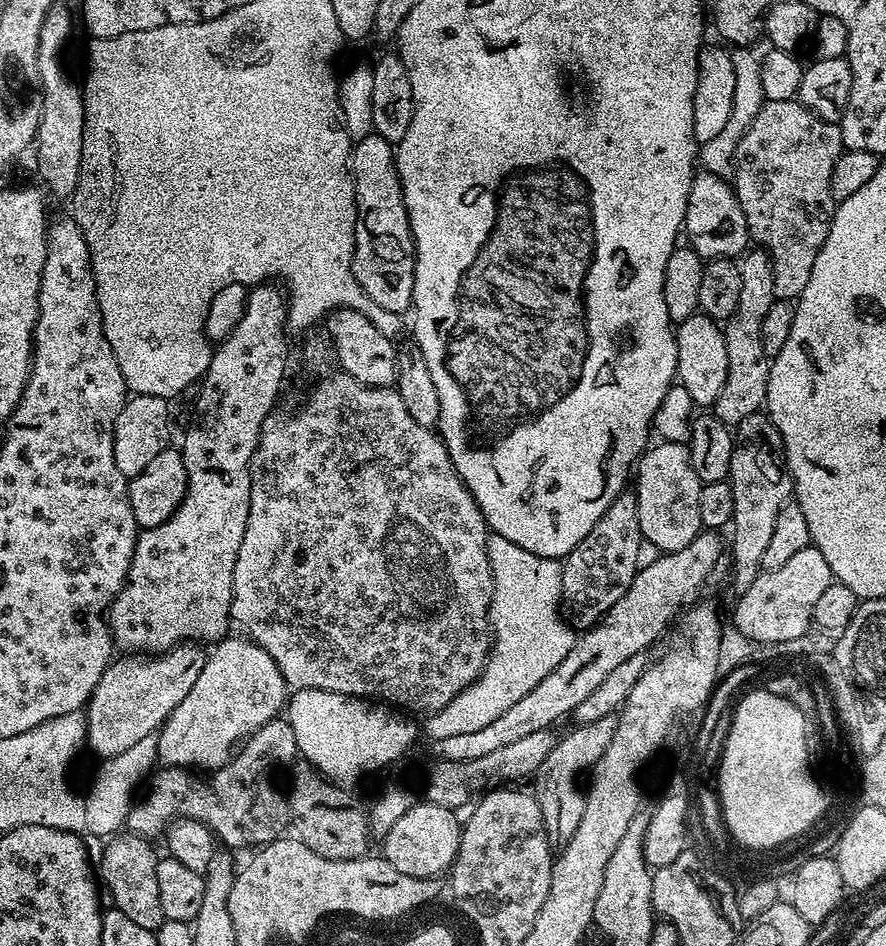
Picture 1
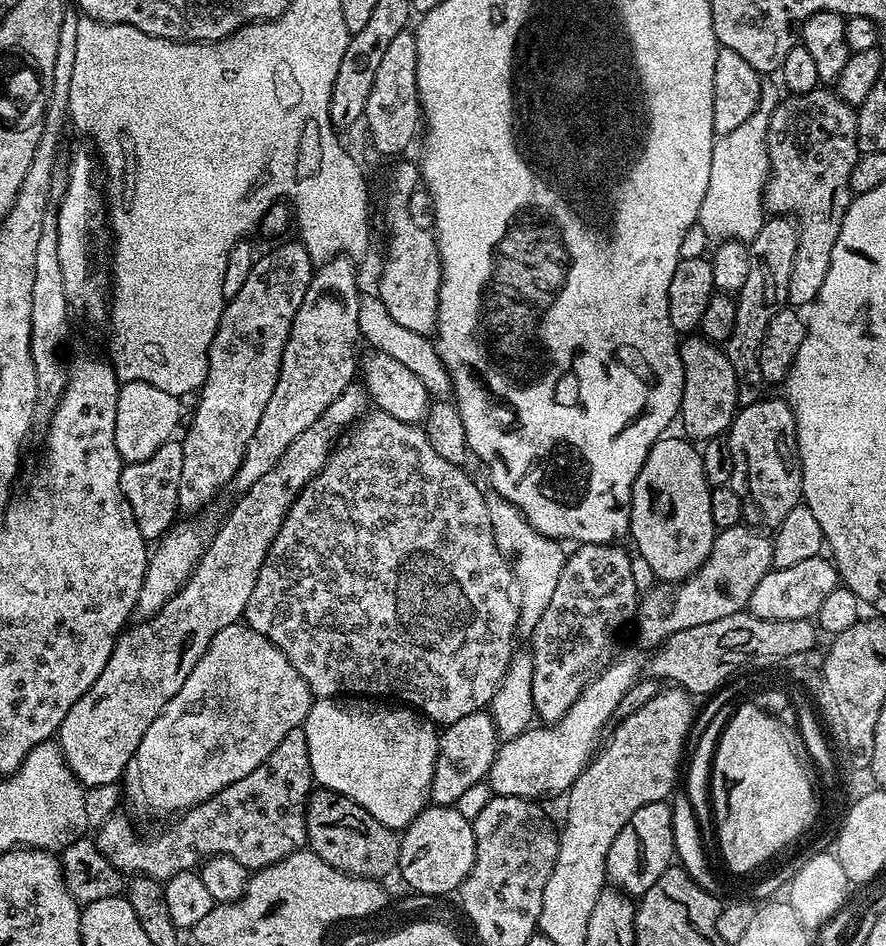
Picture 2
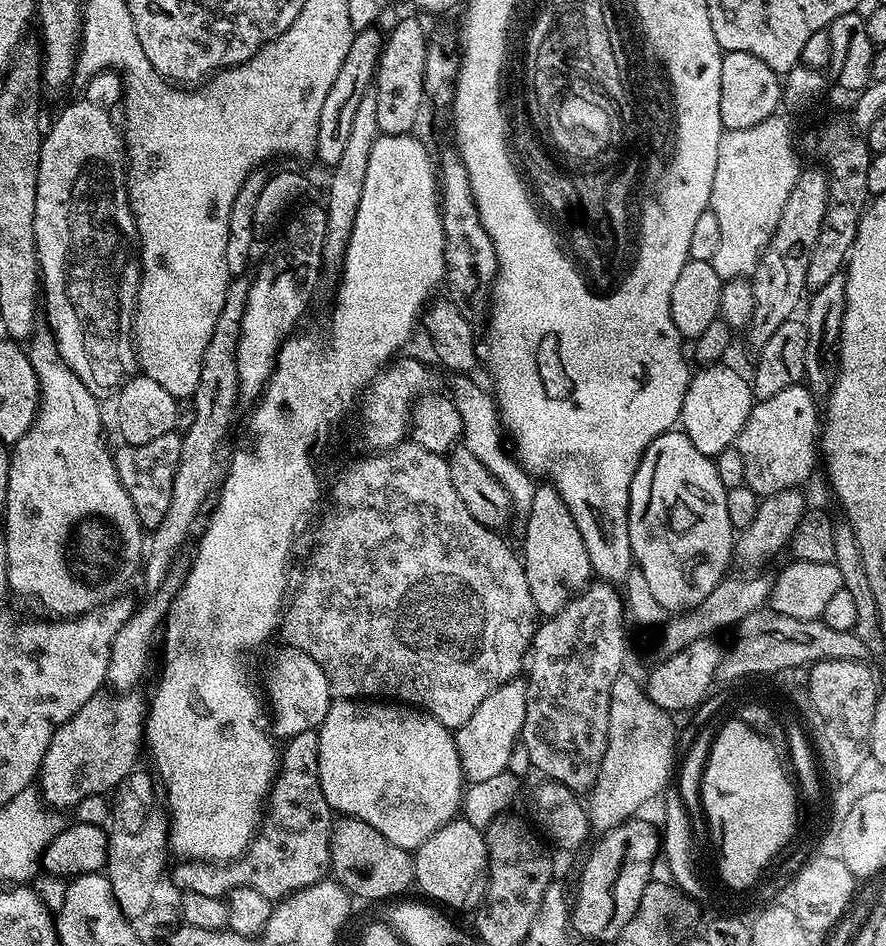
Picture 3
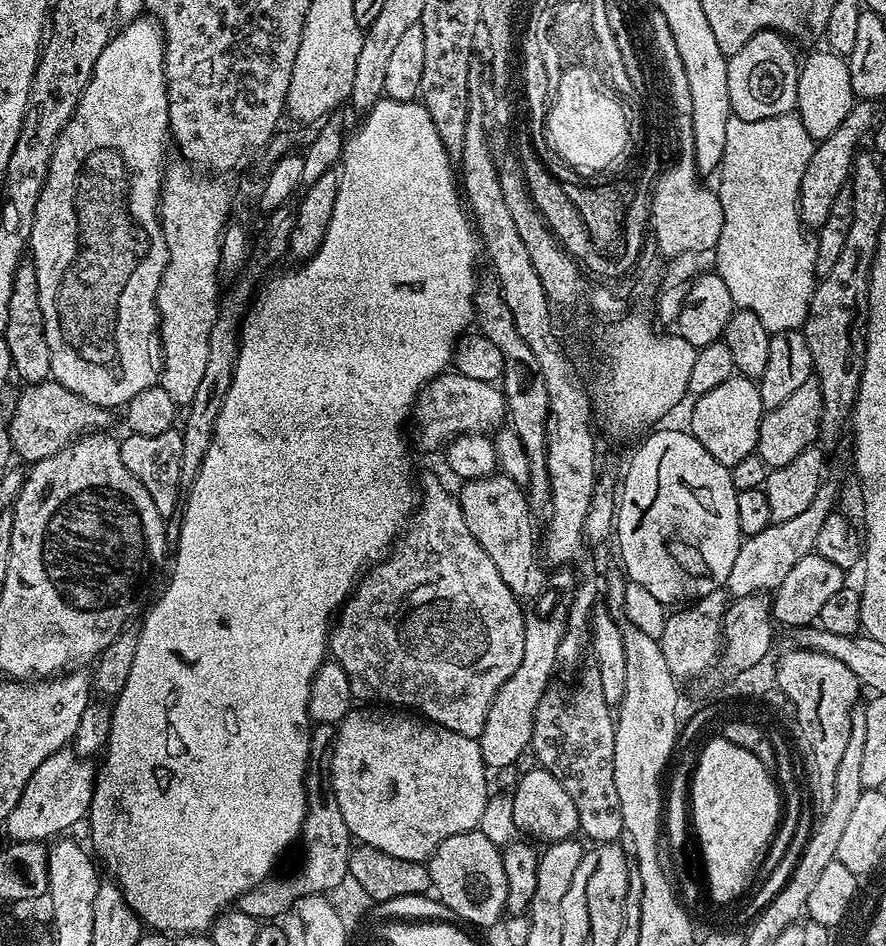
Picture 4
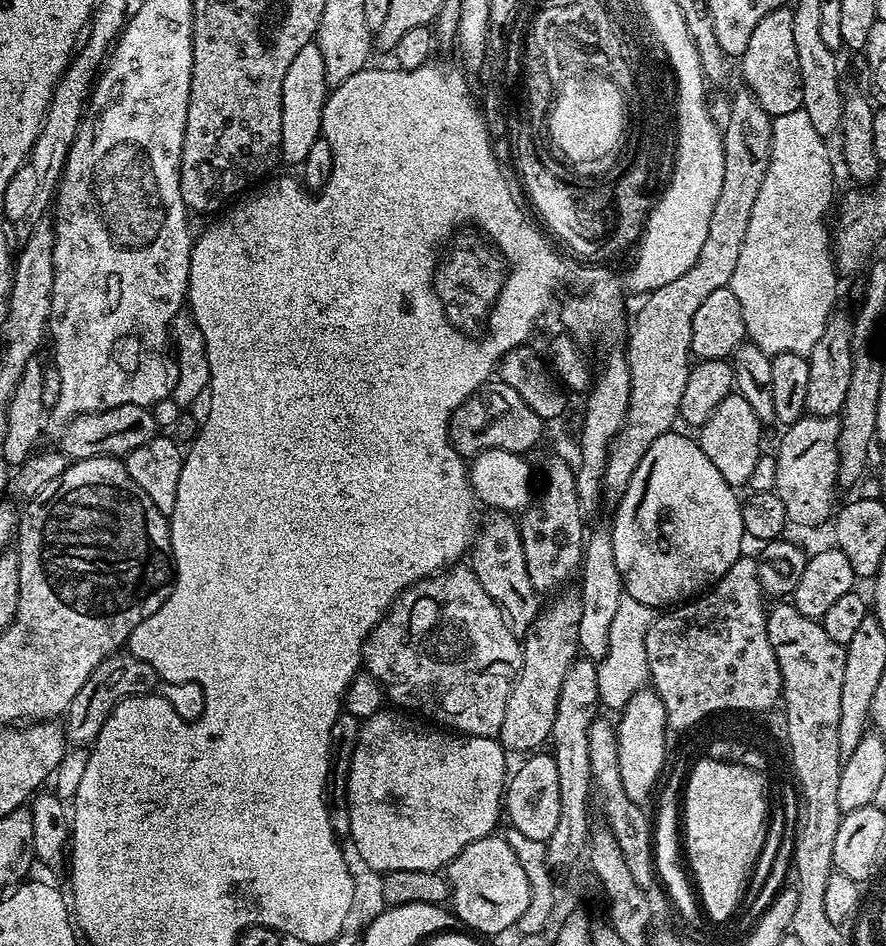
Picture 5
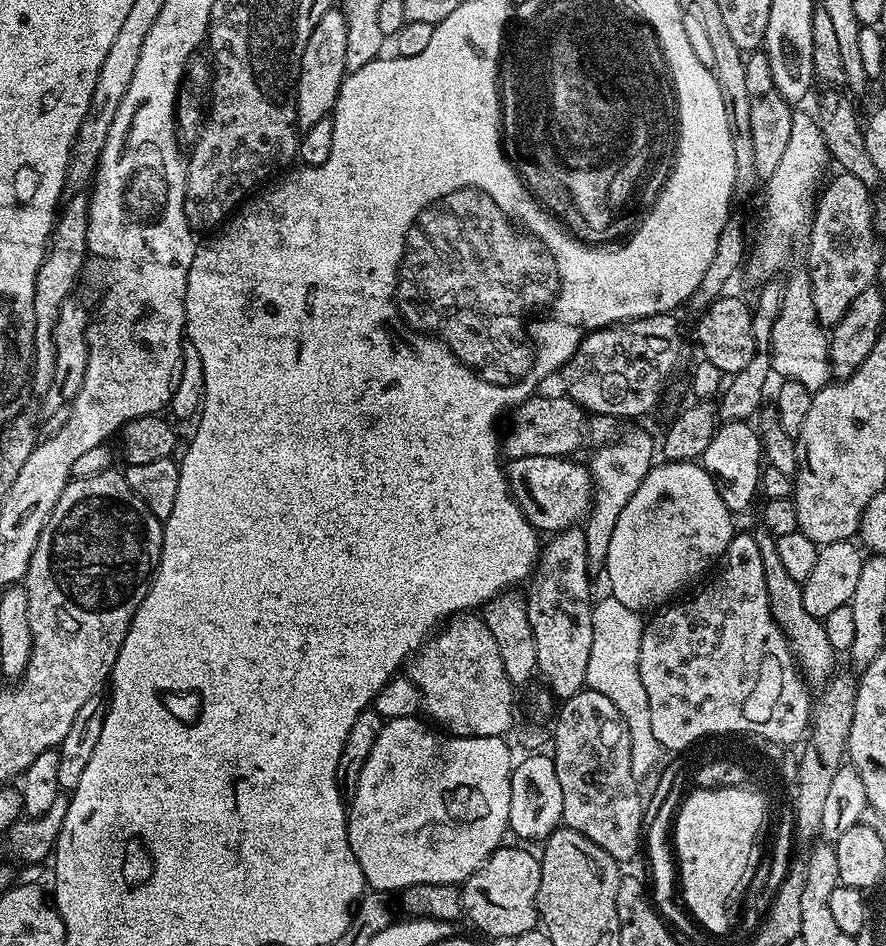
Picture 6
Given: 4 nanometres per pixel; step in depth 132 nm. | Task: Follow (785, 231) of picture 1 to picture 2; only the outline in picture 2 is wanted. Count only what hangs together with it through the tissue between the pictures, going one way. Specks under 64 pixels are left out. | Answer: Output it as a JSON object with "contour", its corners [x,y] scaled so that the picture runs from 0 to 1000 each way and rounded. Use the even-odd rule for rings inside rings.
{"contour":[[[922,91],[904,101],[889,99],[877,109],[867,134],[867,190],[862,193],[862,219],[868,225],[879,226],[898,234],[901,260],[896,268],[896,281],[892,281],[892,302],[889,303],[888,320],[900,328],[911,327],[923,315],[923,307],[928,307],[928,298],[932,298],[932,285],[937,285],[937,268],[941,265],[941,256],[946,256],[946,243],[950,243],[950,230],[955,230],[955,222],[964,206],[960,199],[960,181],[973,164],[968,154],[967,115],[949,104],[944,96],[935,91]]]}

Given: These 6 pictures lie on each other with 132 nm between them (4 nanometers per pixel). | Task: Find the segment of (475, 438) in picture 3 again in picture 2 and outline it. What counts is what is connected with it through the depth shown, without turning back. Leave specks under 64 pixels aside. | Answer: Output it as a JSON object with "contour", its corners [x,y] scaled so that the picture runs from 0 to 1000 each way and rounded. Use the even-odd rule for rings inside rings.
{"contour":[[[412,312],[407,316],[404,345],[407,356],[412,360],[416,359],[421,369],[440,374],[440,378],[454,383],[454,387],[460,388],[476,403],[476,408],[481,408],[486,420],[506,421],[510,419],[510,401],[494,374],[491,363],[484,356],[467,353],[467,349],[458,349],[458,345],[445,340],[445,335],[436,328],[436,323],[431,323],[428,312]],[[547,519],[549,540],[553,547],[553,556],[558,560],[558,573],[568,588],[573,589],[578,597],[578,607],[582,610],[585,623],[585,642],[587,645],[586,667],[599,670],[607,653],[621,641],[621,632],[630,621],[630,607],[634,607],[634,598],[639,591],[639,579],[635,574],[620,571],[613,567],[600,553],[567,522]]]}

